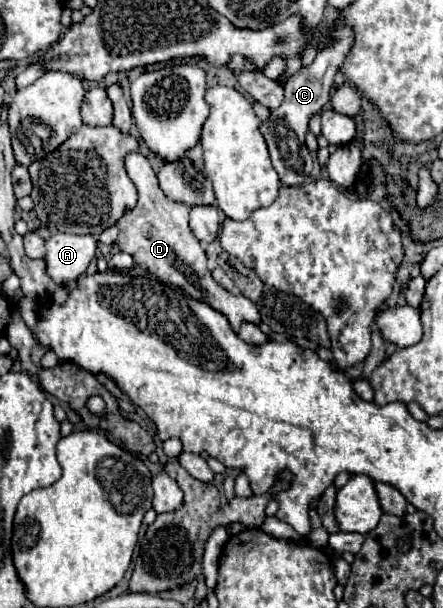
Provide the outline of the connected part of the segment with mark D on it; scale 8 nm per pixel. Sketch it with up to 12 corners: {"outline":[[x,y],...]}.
{"outline":[[138,152],[124,160],[138,204],[118,220],[120,250],[144,272],[228,318],[258,308],[214,282],[190,232]]}

